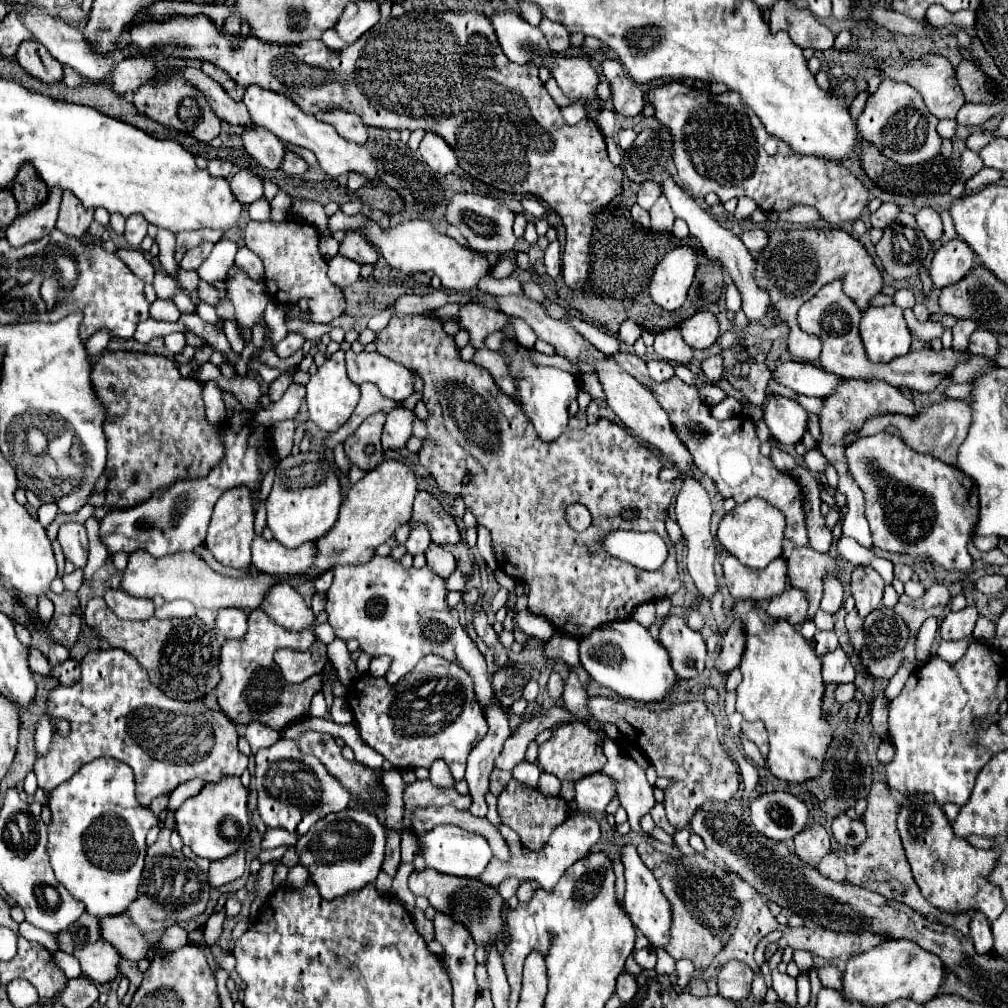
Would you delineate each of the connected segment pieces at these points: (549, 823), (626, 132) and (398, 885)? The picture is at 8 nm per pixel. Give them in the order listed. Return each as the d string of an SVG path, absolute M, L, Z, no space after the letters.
M510 780L498 796L498 814L506 826L516 830L522 838L522 844L528 850L536 850L548 842L550 828L568 818L568 804L562 796L544 796L538 788L526 786L518 780Z
M620 128L620 132L618 132L618 146L628 150L632 146L632 142L636 140L636 136L638 134L632 128Z
M413 862L401 863L396 875L393 878L391 888L392 895L402 902L408 912L412 912L415 908L416 898L408 888L408 878L413 871Z

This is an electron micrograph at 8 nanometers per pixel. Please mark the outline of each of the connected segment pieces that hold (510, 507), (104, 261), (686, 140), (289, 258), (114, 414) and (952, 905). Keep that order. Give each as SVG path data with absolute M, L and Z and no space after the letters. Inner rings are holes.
M416 314L416 316L392 316L390 324L388 324L382 332L378 332L376 346L378 346L378 352L380 352L382 356L386 356L386 358L390 358L390 360L394 360L394 362L404 364L408 370L414 370L414 372L422 378L422 382L424 382L424 404L426 404L426 408L428 408L428 424L426 424L426 428L428 428L428 432L430 432L430 440L424 442L424 448L422 448L420 454L418 454L420 464L434 476L436 484L438 484L444 492L450 492L450 494L452 494L452 498L456 498L458 494L462 494L466 508L472 510L472 514L476 516L478 524L480 524L480 526L486 526L486 528L490 530L490 534L492 534L492 548L494 548L494 554L496 554L496 560L498 560L500 568L502 568L508 576L512 576L514 580L520 580L520 582L524 582L524 584L528 586L528 610L530 610L532 614L542 614L542 616L546 616L546 618L552 622L554 628L558 628L560 632L564 632L564 634L568 634L568 636L584 638L584 636L588 636L588 634L592 632L592 628L598 628L598 626L602 626L602 624L614 622L614 620L618 620L618 618L620 618L620 620L630 618L636 606L640 606L640 604L644 604L644 602L652 602L652 600L664 598L664 596L672 596L672 594L680 588L678 570L676 570L676 552L674 552L674 546L672 546L672 542L670 542L670 538L668 538L668 534L666 534L666 516L668 516L668 510L670 510L670 506L672 506L672 498L676 496L676 490L678 490L678 488L676 488L674 482L660 482L658 474L660 474L660 470L662 470L662 460L660 460L648 446L644 446L640 440L636 440L622 424L610 422L608 418L600 418L596 424L588 424L584 430L572 430L572 428L568 428L568 430L562 432L556 440L552 440L552 444L544 444L544 442L540 440L540 436L536 436L536 430L532 428L532 422L528 420L528 416L524 414L524 410L520 408L520 404L514 402L510 396L502 394L500 388L496 386L496 382L492 380L492 376L490 376L486 370L478 368L478 366L472 364L472 362L464 362L464 360L460 358L460 354L458 354L458 348L456 348L456 344L454 344L454 338L448 336L448 334L442 330L442 324L440 324L438 320L426 318L424 314ZM466 474L470 474L470 484L468 484L468 486L462 484L462 478L464 478ZM570 504L582 504L582 506L586 506L586 508L590 510L590 514L592 514L592 524L590 524L588 530L584 530L584 532L574 532L574 530L568 526L568 522L566 522L566 518L564 518L564 512L566 512L566 508L568 508ZM624 510L634 510L634 512L636 512L634 522L630 522L630 520L618 516L618 514L624 512ZM614 530L634 530L634 532L648 532L648 530L652 530L652 532L660 534L660 536L664 538L664 542L668 544L668 560L666 560L660 568L656 568L656 570L642 570L642 568L632 566L630 562L624 562L624 560L618 560L618 558L614 558L614 556L608 556L606 552L598 552L596 542L602 540L608 532L614 532Z
M60 230L48 234L48 240L66 256L72 256L78 268L78 282L70 290L74 292L72 310L84 312L84 322L80 326L80 338L88 340L94 332L106 328L118 338L132 338L136 326L148 318L148 302L144 298L144 282L116 256L106 252L100 244L82 244L74 238L64 236Z
M670 82L650 88L644 94L644 102L654 108L654 118L668 128L672 136L672 160L678 168L678 176L696 198L704 198L708 192L714 192L720 202L748 196L764 212L806 204L816 208L820 218L832 226L856 220L868 204L868 190L842 164L832 164L830 160L820 160L818 156L796 156L784 140L776 140L776 136L766 132L760 118L754 116L754 112L740 100L738 92L730 90L724 94L712 94L710 90L700 90L686 82Z
M270 220L248 222L244 236L246 236L244 238L246 246L256 256L262 258L264 268L266 268L264 284L278 302L296 304L298 300L308 298L312 320L322 322L322 324L328 324L344 314L344 310L346 310L344 294L326 276L328 262L318 252L318 232L314 226L300 224L294 220L282 222L282 224L272 224Z
M120 352L120 356L102 354L92 368L92 384L98 398L108 410L104 422L104 434L108 440L108 466L106 474L110 478L106 490L108 508L130 508L142 500L148 500L154 490L172 486L176 480L188 476L204 476L212 464L224 456L224 446L212 426L204 416L202 382L182 378L178 368L166 356L144 354L144 352Z
M908 796L908 802L900 806L896 822L912 876L922 890L922 896L932 906L950 914L980 910L990 920L996 920L1002 914L1000 890L988 882L988 872L996 862L996 852L978 850L964 838L958 838L952 832L942 806L936 804L932 796Z

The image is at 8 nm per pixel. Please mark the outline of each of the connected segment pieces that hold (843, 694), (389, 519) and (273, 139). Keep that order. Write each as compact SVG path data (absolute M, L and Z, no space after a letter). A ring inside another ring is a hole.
M852 682L840 684L840 686L836 688L836 702L838 702L838 704L846 704L846 702L850 702L850 700L854 698L854 694L856 694L856 686L854 686Z
M384 460L366 476L354 484L346 500L342 502L340 518L334 524L334 528L328 532L328 536L322 536L316 540L316 548L320 548L320 556L316 556L316 564L312 564L312 572L308 576L298 576L302 582L314 580L322 576L324 572L332 570L334 566L350 566L350 564L364 564L374 556L374 550L388 542L396 528L412 518L412 502L416 496L418 484L414 474L408 466L396 462L396 460Z
M246 128L244 130L244 150L264 168L268 170L276 170L280 168L284 154L286 154L286 144L278 140L278 136L274 136L272 132L264 130L264 128Z

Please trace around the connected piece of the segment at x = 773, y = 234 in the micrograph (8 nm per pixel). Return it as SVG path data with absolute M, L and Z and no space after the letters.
M800 228L800 230L766 230L770 244L760 250L756 256L756 284L764 288L772 300L772 326L786 322L790 328L788 334L788 352L796 362L816 362L822 342L806 334L796 324L798 308L810 300L824 282L830 282L838 276L844 278L844 294L850 296L858 308L864 312L872 296L882 288L882 274L874 266L874 260L864 250L864 246L844 230L834 228Z

